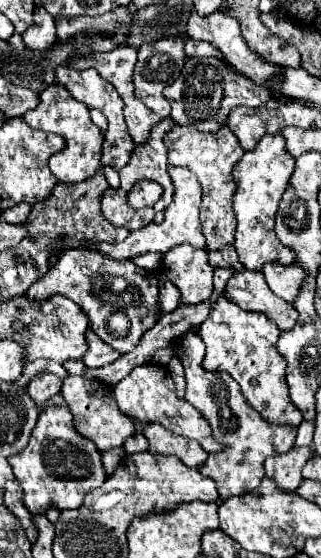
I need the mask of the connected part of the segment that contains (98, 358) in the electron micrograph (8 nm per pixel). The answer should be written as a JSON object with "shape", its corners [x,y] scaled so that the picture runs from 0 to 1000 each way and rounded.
{"shape":[[[283,590],[271,593],[271,615],[277,615],[277,629],[252,643],[271,658],[327,658],[377,640],[364,625],[340,622],[333,615],[315,615],[315,608]]]}

